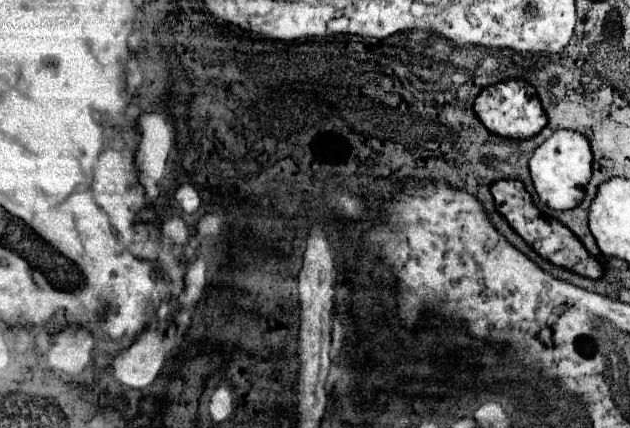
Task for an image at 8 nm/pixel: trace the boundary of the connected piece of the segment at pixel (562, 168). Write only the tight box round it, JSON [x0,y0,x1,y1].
[530,129,592,211]

